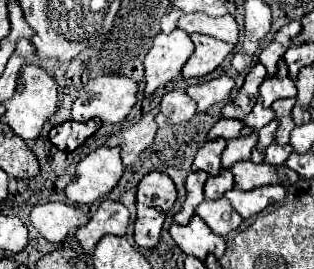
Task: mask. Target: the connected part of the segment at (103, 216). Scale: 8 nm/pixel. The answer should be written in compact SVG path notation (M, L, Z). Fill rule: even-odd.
M105 199L99 205L99 209L95 211L95 215L89 219L89 223L77 229L75 237L81 243L85 253L93 253L93 249L101 237L105 237L105 235L123 237L127 231L127 223L129 223L127 207L123 203Z

